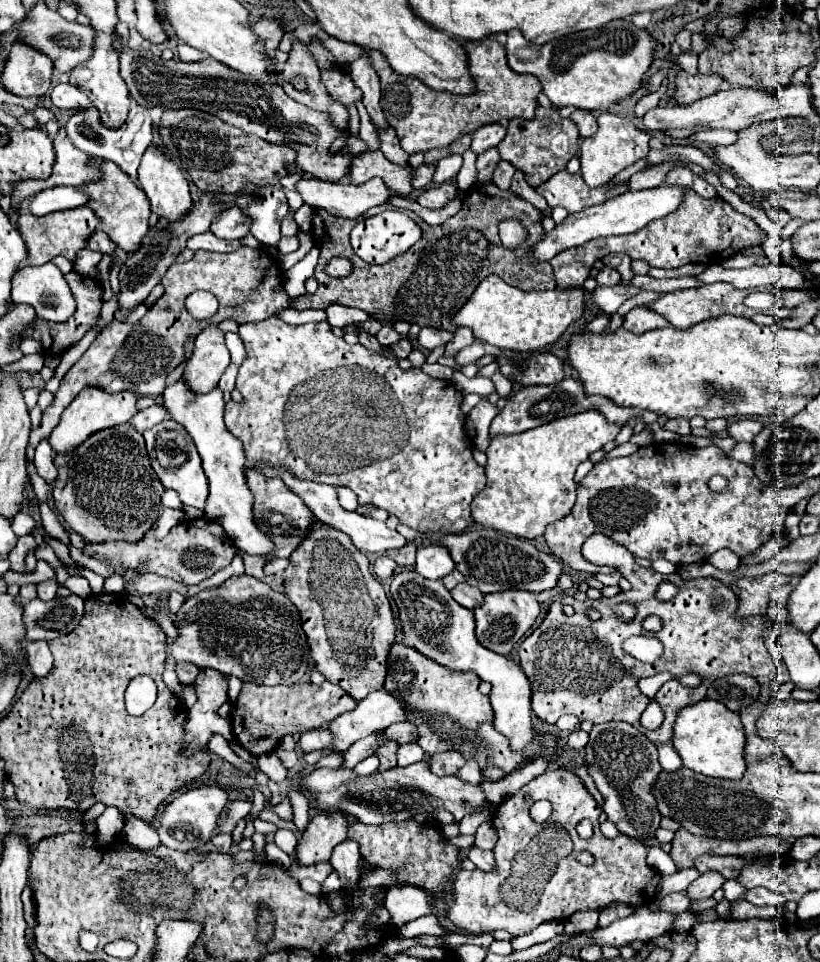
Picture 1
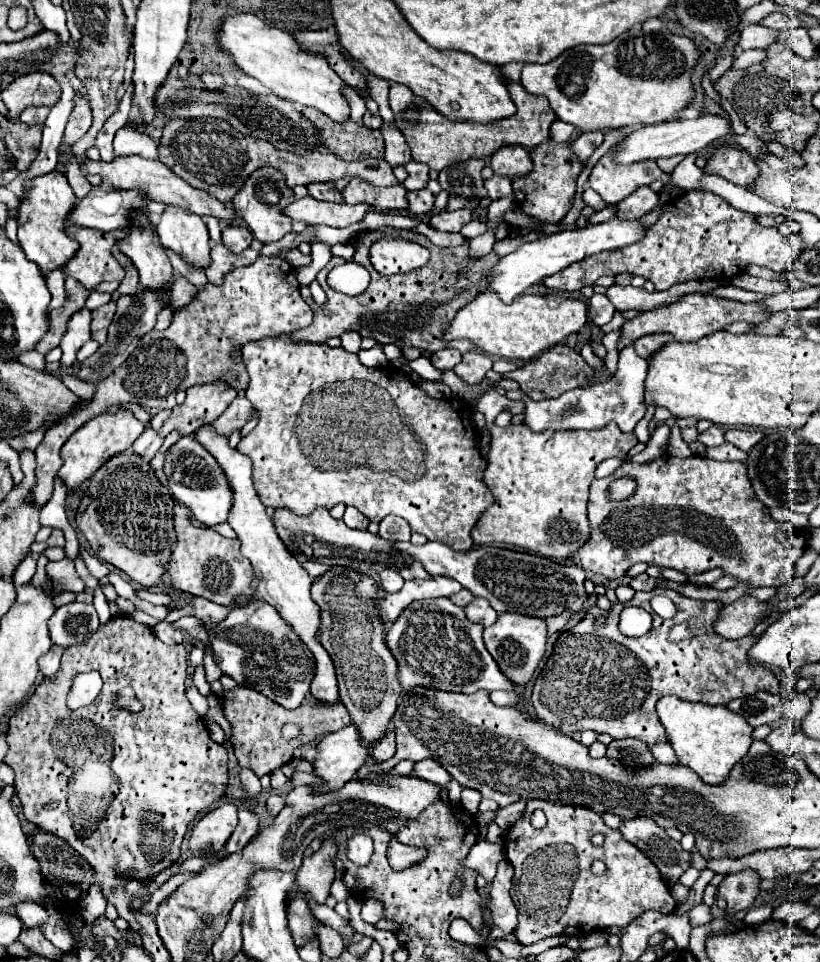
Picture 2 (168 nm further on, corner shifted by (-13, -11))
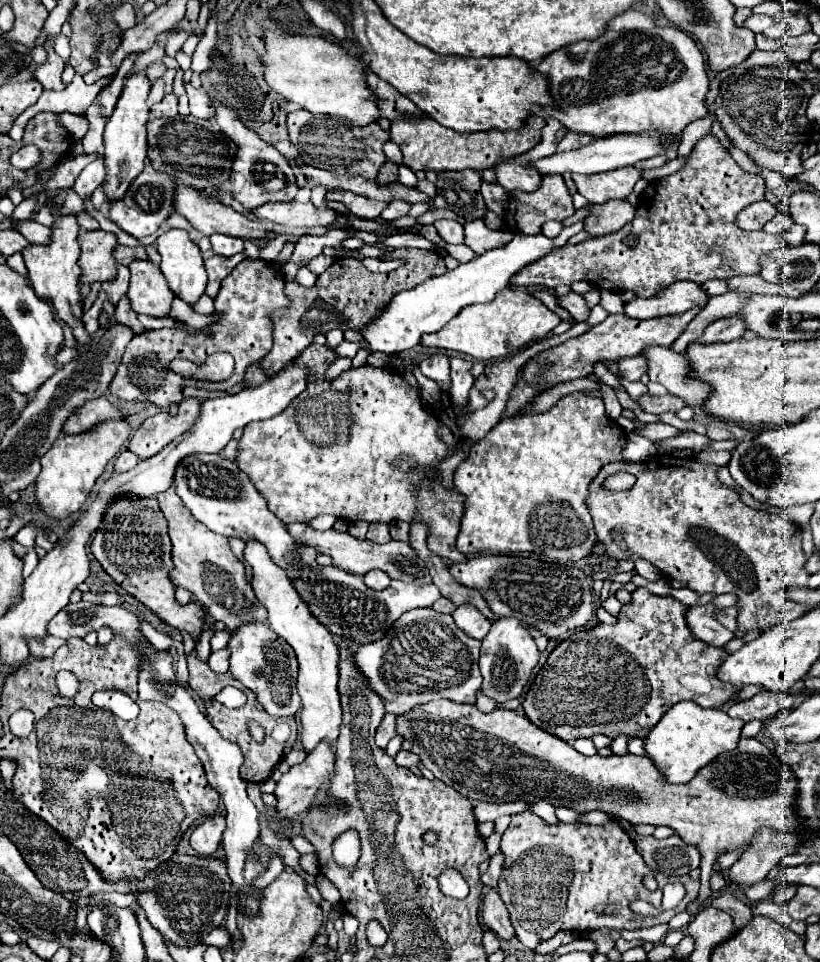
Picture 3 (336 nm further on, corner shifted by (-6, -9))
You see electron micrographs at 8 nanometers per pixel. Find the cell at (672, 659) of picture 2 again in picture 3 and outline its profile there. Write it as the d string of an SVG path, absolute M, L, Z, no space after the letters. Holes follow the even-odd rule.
M637 588L633 592L633 602L619 612L615 626L597 624L591 630L577 632L549 654L525 696L523 712L535 726L569 744L577 738L591 738L593 734L605 734L609 738L619 734L645 738L661 716L681 700L693 700L703 708L717 708L729 702L737 690L717 680L715 674L727 656L723 648L693 638L685 624L685 606L679 600L651 594L647 588Z

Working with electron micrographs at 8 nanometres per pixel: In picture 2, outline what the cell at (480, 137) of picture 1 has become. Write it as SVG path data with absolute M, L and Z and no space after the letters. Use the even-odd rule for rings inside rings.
M504 146L490 156L490 168L498 176L524 176L532 170L530 152L522 146Z

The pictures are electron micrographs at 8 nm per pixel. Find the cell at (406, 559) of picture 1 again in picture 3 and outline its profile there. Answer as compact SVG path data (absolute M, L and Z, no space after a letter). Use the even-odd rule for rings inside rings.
M301 522L287 524L287 530L295 540L313 546L319 554L329 554L333 558L335 566L339 566L339 568L343 568L343 570L347 570L351 574L363 576L369 570L383 570L393 580L405 580L405 582L411 582L411 584L417 584L417 586L431 584L431 576L429 576L425 564L413 552L413 548L409 544L405 544L405 542L391 540L387 544L375 544L375 542L369 542L369 540L357 540L351 534L337 532L333 528L325 530L325 532L319 532L319 530L313 530L313 528L309 528L307 524L301 524Z

